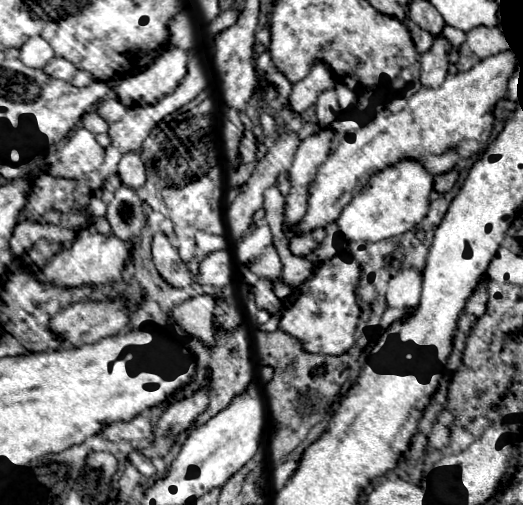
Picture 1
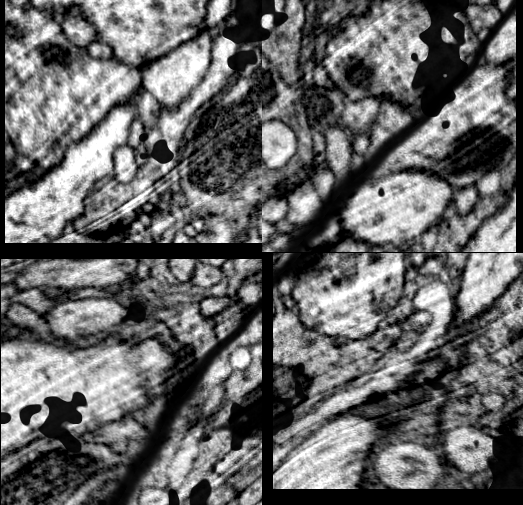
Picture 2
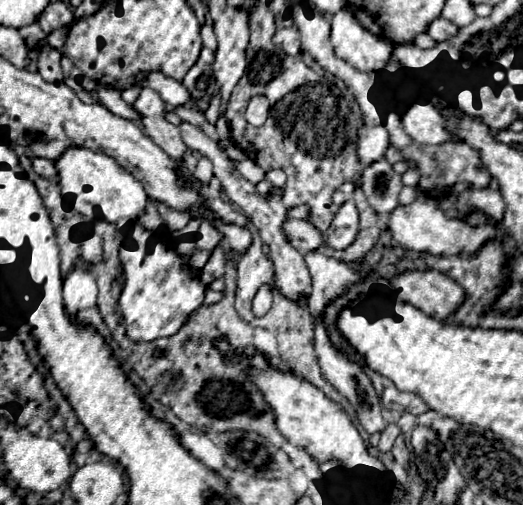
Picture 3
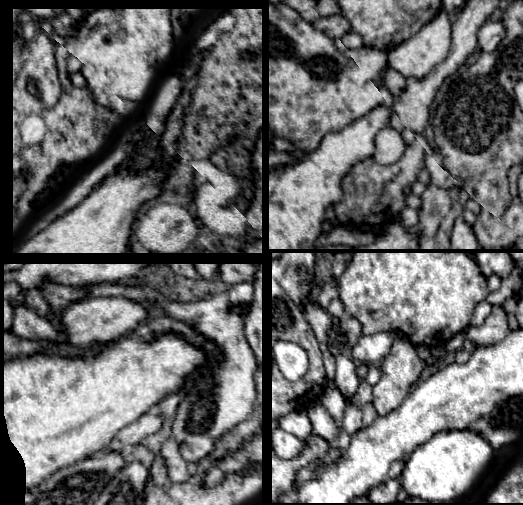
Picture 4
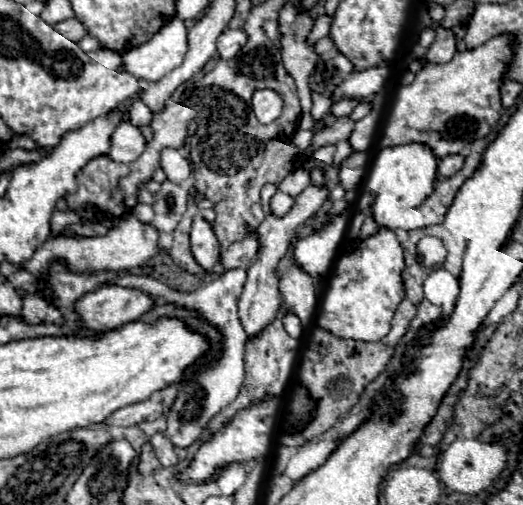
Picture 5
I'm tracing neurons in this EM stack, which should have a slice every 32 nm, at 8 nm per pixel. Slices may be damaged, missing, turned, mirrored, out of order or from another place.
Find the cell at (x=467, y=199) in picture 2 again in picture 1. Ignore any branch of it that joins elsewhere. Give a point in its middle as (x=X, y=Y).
(x=443, y=183)

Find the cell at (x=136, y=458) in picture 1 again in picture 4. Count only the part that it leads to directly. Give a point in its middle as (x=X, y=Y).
(x=177, y=466)

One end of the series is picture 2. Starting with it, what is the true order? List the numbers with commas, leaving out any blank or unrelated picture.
2, 4, 5, 3, 1

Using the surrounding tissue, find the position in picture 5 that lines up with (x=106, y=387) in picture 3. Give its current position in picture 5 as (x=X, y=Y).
(x=405, y=386)

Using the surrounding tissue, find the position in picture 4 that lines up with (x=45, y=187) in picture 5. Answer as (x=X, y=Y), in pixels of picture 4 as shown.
(x=311, y=192)

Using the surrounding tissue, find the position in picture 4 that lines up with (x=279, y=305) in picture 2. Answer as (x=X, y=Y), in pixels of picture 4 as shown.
(x=65, y=87)

